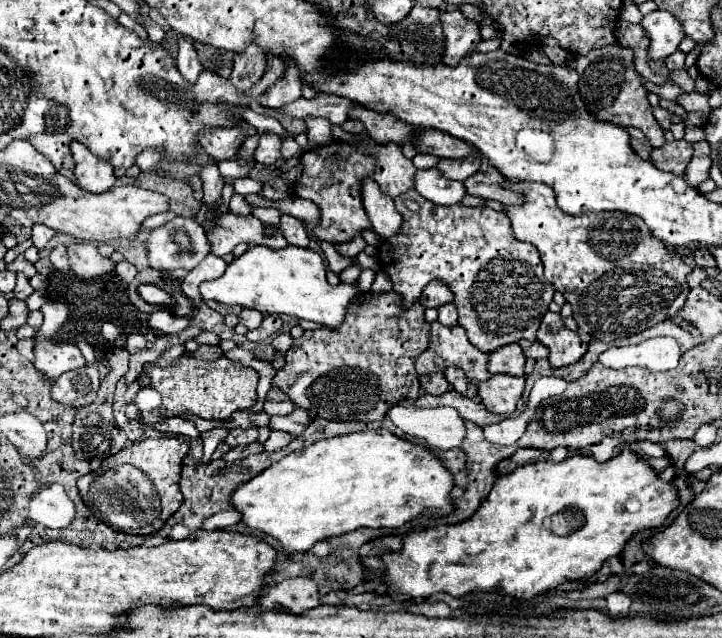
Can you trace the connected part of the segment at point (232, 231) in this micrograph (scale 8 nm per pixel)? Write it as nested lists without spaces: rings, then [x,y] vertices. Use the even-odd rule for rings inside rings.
[[[229,211],[229,213],[219,213],[217,217],[211,217],[211,221],[215,221],[215,227],[207,229],[207,237],[211,241],[211,251],[219,257],[233,251],[233,247],[239,243],[267,245],[273,249],[287,247],[287,241],[279,231],[275,235],[265,235],[263,223],[253,215],[241,217]]]

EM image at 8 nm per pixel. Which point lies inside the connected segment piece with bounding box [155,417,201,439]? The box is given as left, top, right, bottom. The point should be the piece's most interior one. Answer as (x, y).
(178, 426)

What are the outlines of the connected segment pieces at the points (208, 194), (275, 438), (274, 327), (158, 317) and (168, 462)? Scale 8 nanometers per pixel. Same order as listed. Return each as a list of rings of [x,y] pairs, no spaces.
[[[209,161],[209,165],[205,165],[199,175],[203,181],[203,203],[213,203],[221,199],[221,189],[225,181],[217,169],[217,161]]]
[[[271,431],[269,439],[265,441],[265,451],[277,451],[277,449],[283,449],[291,443],[293,435],[289,433],[279,433],[279,431]]]
[[[265,315],[261,327],[249,331],[245,337],[247,337],[249,341],[255,341],[255,343],[257,343],[257,341],[263,341],[263,339],[267,339],[267,337],[277,335],[279,329],[281,329],[281,317],[279,317],[279,315]]]
[[[167,309],[155,311],[149,317],[149,327],[159,333],[177,333],[177,331],[183,331],[187,325],[189,325],[189,317],[177,317]]]
[[[159,437],[159,439],[147,439],[137,441],[131,447],[125,447],[117,455],[103,461],[99,471],[111,471],[111,467],[119,467],[119,463],[131,463],[133,467],[139,467],[151,483],[155,483],[155,491],[159,491],[159,523],[165,523],[183,503],[183,495],[179,491],[179,477],[181,477],[181,465],[183,459],[189,455],[189,443],[179,437]]]

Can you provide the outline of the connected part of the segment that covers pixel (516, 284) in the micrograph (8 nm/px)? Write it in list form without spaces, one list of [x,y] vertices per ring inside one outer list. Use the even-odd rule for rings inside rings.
[[[415,189],[393,201],[403,217],[403,225],[397,235],[379,241],[377,261],[389,275],[393,291],[401,295],[401,307],[411,307],[425,285],[437,279],[453,291],[459,325],[479,351],[491,353],[521,339],[535,341],[535,333],[553,301],[555,289],[543,275],[537,249],[515,239],[503,211],[465,205],[439,207],[423,199]],[[405,199],[415,199],[421,211],[411,213],[403,205]]]

